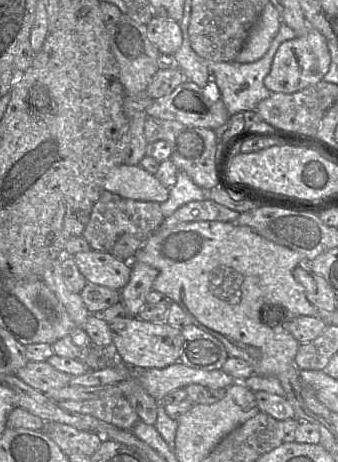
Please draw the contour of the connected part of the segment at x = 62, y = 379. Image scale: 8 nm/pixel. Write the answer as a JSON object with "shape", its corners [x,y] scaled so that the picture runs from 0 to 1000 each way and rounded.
{"shape":[[[86,781],[47,810],[77,831],[133,851],[213,831],[216,814],[169,801],[139,781]]]}

